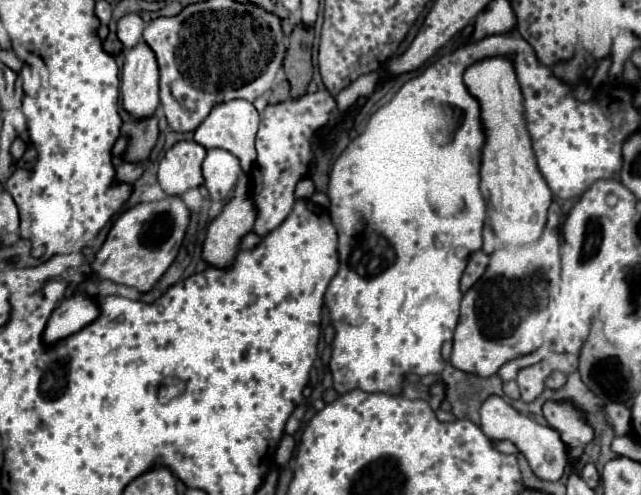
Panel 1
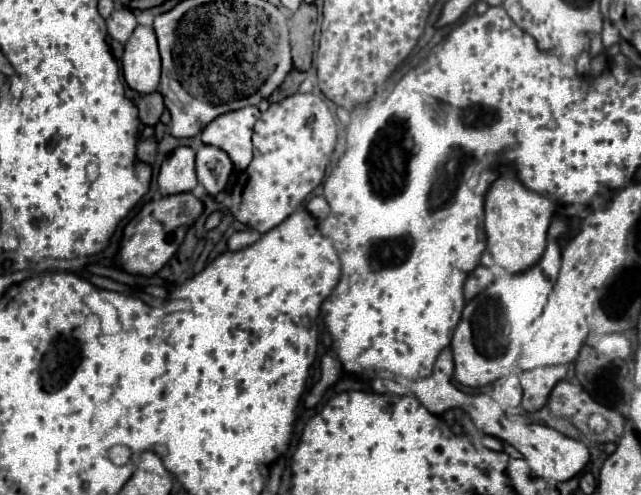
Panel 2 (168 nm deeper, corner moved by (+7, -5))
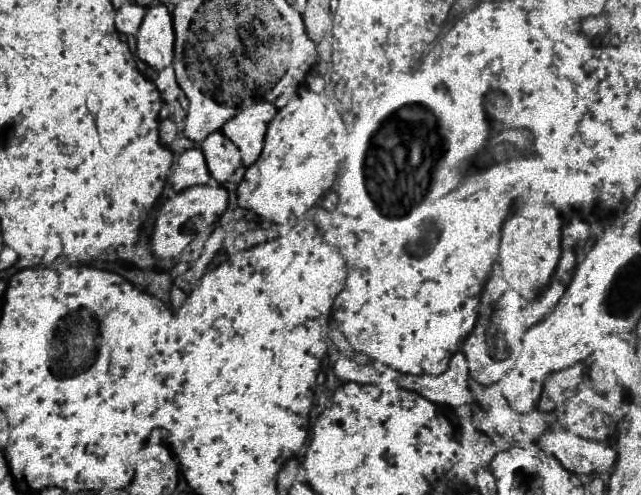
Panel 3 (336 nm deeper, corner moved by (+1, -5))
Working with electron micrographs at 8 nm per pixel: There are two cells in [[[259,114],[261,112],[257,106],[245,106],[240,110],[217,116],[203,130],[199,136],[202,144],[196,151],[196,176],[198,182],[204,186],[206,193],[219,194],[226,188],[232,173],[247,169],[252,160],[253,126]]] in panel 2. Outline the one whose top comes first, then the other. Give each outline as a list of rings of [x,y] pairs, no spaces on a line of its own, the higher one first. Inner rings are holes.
[[[245,106],[240,110],[221,114],[203,130],[199,136],[200,141],[227,152],[235,172],[246,170],[252,160],[251,138],[259,114],[261,112],[257,106]]]
[[[202,143],[196,151],[196,176],[206,193],[216,195],[226,188],[229,176],[235,172],[227,152]]]

